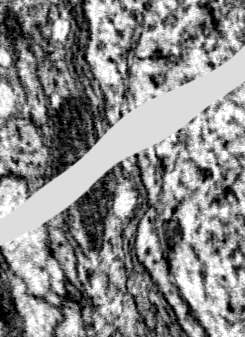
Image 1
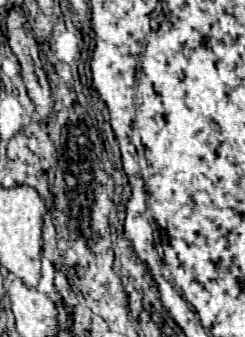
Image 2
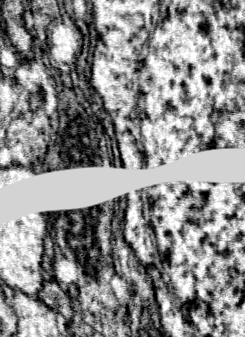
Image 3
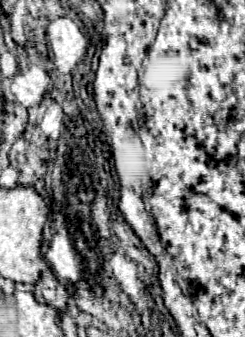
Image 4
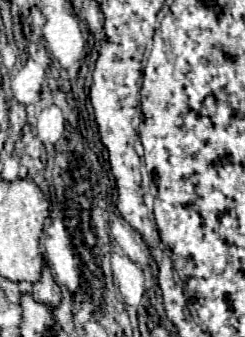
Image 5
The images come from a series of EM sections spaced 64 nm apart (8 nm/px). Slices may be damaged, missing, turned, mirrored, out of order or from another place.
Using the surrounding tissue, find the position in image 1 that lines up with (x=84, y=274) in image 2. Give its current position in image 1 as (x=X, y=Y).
(x=96, y=290)

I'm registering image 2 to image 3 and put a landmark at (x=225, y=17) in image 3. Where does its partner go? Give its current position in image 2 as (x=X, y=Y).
(x=228, y=30)

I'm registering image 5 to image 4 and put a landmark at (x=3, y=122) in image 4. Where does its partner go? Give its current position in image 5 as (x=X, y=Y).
(x=2, y=119)

